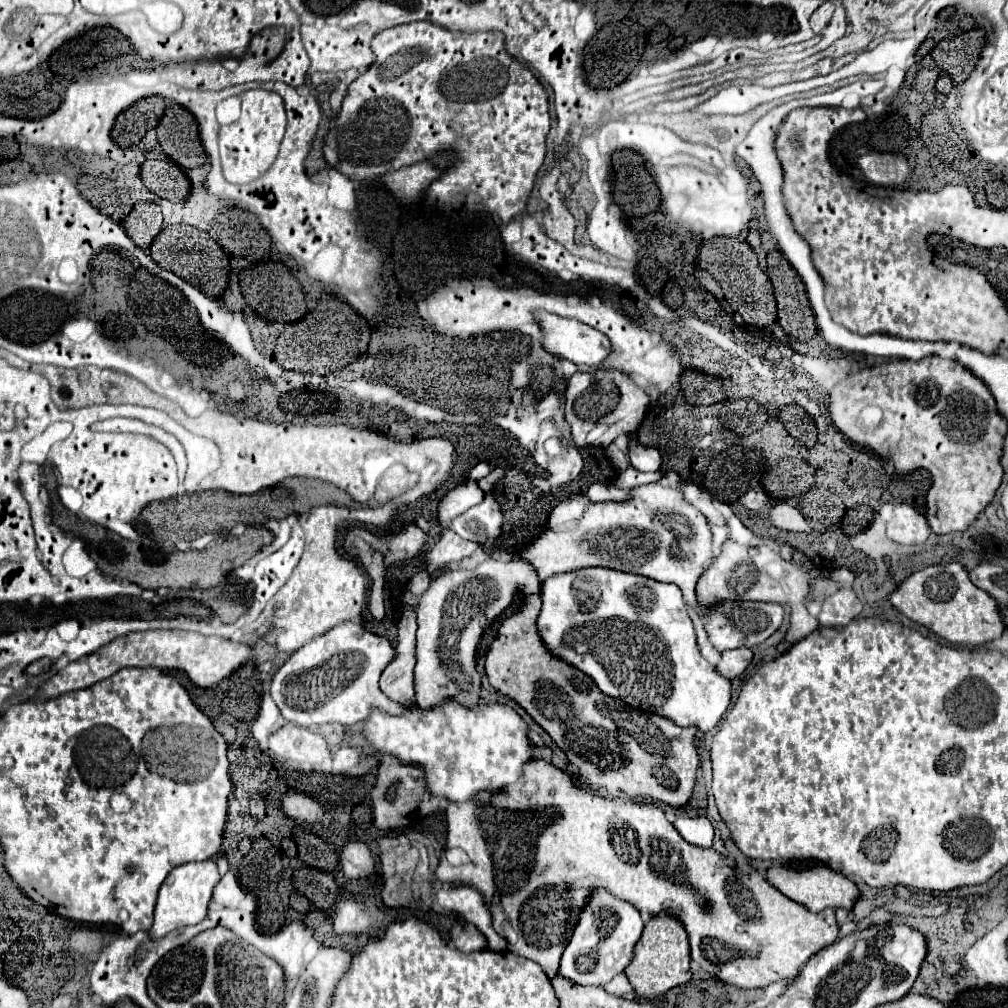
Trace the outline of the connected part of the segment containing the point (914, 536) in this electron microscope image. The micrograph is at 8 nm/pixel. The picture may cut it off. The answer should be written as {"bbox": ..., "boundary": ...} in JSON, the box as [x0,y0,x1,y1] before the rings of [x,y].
{"bbox":[888,506,930,544],"boundary":[[[900,506],[888,522],[888,538],[898,544],[922,544],[930,536],[928,520],[918,514],[912,506]]]}

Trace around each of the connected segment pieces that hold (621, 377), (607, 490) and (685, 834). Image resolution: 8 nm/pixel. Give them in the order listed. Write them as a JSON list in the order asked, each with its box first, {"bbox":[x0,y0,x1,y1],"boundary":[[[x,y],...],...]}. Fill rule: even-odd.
[{"bbox":[566,370,650,448],"boundary":[[[592,370],[592,372],[576,372],[566,386],[566,422],[572,428],[572,436],[578,448],[582,446],[608,446],[620,434],[632,434],[638,430],[650,398],[646,392],[634,384],[634,380],[620,370]]]},{"bbox":[588,482,628,502],"boundary":[[[594,482],[590,488],[588,488],[588,498],[592,502],[608,502],[608,500],[626,500],[628,498],[628,492],[626,490],[620,490],[612,484],[602,484],[602,482]]]},{"bbox":[666,810,714,848],"boundary":[[[666,810],[666,818],[686,842],[690,842],[694,846],[700,846],[700,848],[710,848],[712,846],[714,826],[706,816],[686,818],[676,810]]]}]

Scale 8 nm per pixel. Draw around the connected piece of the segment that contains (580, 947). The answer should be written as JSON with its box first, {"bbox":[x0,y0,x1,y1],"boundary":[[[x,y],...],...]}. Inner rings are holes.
{"bbox":[558,888,644,986],"boundary":[[[606,888],[592,890],[586,906],[578,916],[572,938],[562,952],[558,974],[580,986],[602,986],[610,982],[630,964],[632,950],[642,936],[642,928],[644,922],[634,904],[622,898],[614,898],[614,894],[610,894]]]}

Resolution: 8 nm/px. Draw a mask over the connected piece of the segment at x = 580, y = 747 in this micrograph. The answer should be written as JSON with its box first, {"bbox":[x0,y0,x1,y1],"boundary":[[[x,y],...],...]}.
{"bbox":[486,594,700,806],"boundary":[[[534,594],[526,600],[526,606],[512,614],[498,630],[488,654],[486,654],[486,676],[490,684],[500,690],[504,696],[518,702],[530,716],[536,720],[554,740],[554,744],[568,756],[570,766],[576,770],[576,778],[582,782],[586,790],[592,790],[598,796],[634,796],[634,798],[654,798],[656,802],[664,802],[670,806],[686,806],[692,798],[692,790],[696,786],[696,772],[700,766],[700,756],[694,746],[696,728],[676,726],[672,720],[646,714],[618,702],[602,694],[586,674],[566,666],[566,662],[558,662],[552,654],[546,654],[536,630],[540,596]]]}

